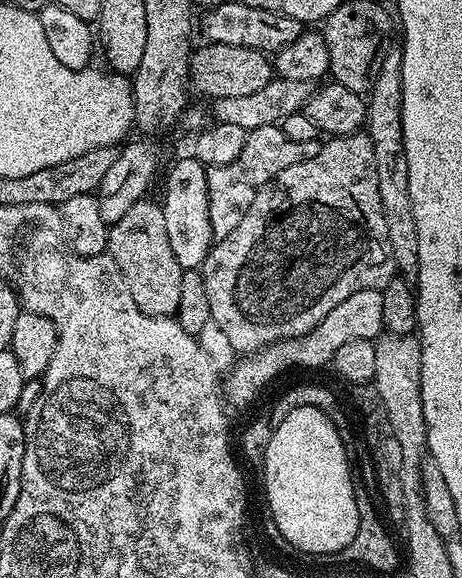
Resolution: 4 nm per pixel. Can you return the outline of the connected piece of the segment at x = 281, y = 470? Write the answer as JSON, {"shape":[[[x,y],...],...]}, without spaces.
{"shape":[[[304,406],[281,417],[267,446],[264,472],[265,498],[269,501],[268,517],[273,518],[289,546],[293,545],[305,554],[332,556],[351,543],[359,524],[355,504],[355,474],[349,465],[349,457],[345,455],[345,439],[339,436],[335,424],[323,411],[314,406]]]}

